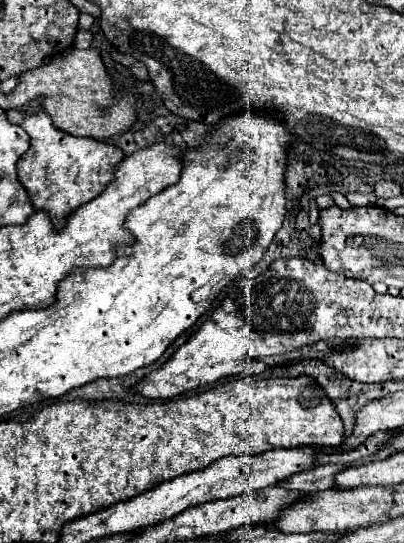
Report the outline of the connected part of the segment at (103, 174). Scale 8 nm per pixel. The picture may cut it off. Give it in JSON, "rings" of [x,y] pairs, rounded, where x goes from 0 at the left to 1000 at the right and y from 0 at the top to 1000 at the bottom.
{"rings":[[[79,182],[59,201],[59,223],[50,234],[74,249],[74,274],[40,300],[45,330],[64,344],[84,385],[124,389],[129,411],[153,418],[153,403],[163,403],[198,378],[243,363],[248,352],[277,333],[277,315],[307,293],[307,282],[287,267],[213,252],[178,252],[139,238],[124,212],[104,201],[104,182]]]}

